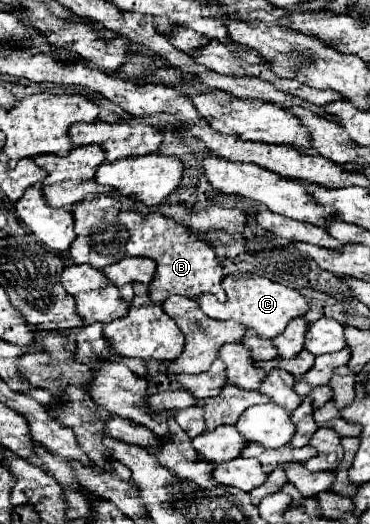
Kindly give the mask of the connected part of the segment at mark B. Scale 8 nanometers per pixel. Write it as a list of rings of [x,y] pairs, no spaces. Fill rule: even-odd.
[[[121,211],[119,219],[129,229],[129,241],[125,245],[127,255],[149,257],[157,263],[155,275],[149,283],[149,297],[153,303],[163,303],[171,295],[197,297],[201,293],[213,293],[219,301],[225,299],[225,293],[221,289],[223,269],[213,249],[189,227],[179,225],[177,221],[159,213],[149,213],[143,217],[139,211]]]

